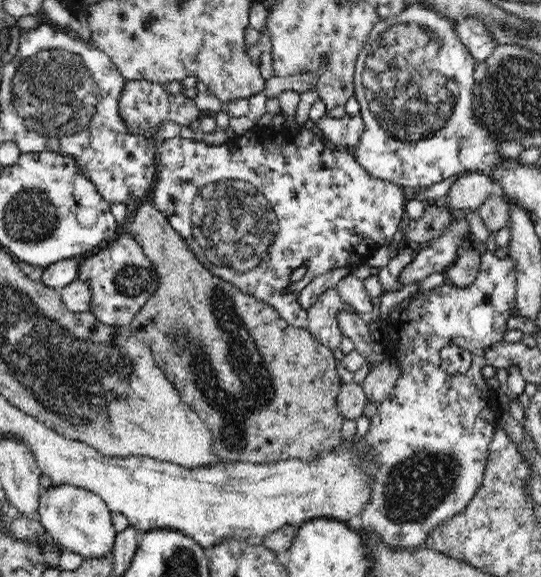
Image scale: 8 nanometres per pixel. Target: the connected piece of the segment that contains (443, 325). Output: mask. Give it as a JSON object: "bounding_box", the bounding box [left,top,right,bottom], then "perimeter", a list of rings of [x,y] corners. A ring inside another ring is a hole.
{"bounding_box":[347,251,516,549],"perimeter":[[[487,251],[480,257],[480,270],[473,283],[467,285],[467,287],[457,287],[453,285],[440,285],[435,289],[420,290],[419,293],[415,292],[415,311],[413,311],[413,297],[408,297],[399,305],[395,306],[391,317],[387,319],[387,347],[385,350],[391,351],[395,355],[395,349],[401,347],[399,351],[399,368],[401,368],[401,375],[393,387],[391,395],[380,402],[377,408],[377,413],[370,417],[370,428],[368,432],[362,438],[356,438],[354,445],[348,445],[347,449],[354,449],[358,457],[361,458],[361,466],[365,466],[365,474],[369,474],[369,501],[365,505],[361,514],[362,525],[365,528],[365,532],[373,532],[373,535],[381,535],[381,542],[385,545],[389,545],[389,548],[399,549],[415,549],[421,548],[425,545],[427,537],[435,529],[439,528],[442,523],[445,523],[448,519],[455,517],[458,513],[461,513],[472,501],[473,496],[479,489],[479,486],[483,483],[485,466],[488,461],[488,449],[493,441],[493,435],[495,435],[495,423],[497,423],[497,415],[501,411],[497,397],[489,397],[489,385],[481,369],[486,365],[486,359],[488,347],[496,345],[497,342],[503,341],[504,333],[507,331],[507,319],[511,317],[512,311],[515,307],[516,297],[516,271],[515,261],[511,256],[506,256],[504,259],[498,258],[495,254]],[[447,345],[459,345],[463,350],[467,349],[473,355],[474,359],[468,371],[463,375],[452,376],[441,369],[441,358],[439,358],[439,351]]]}

